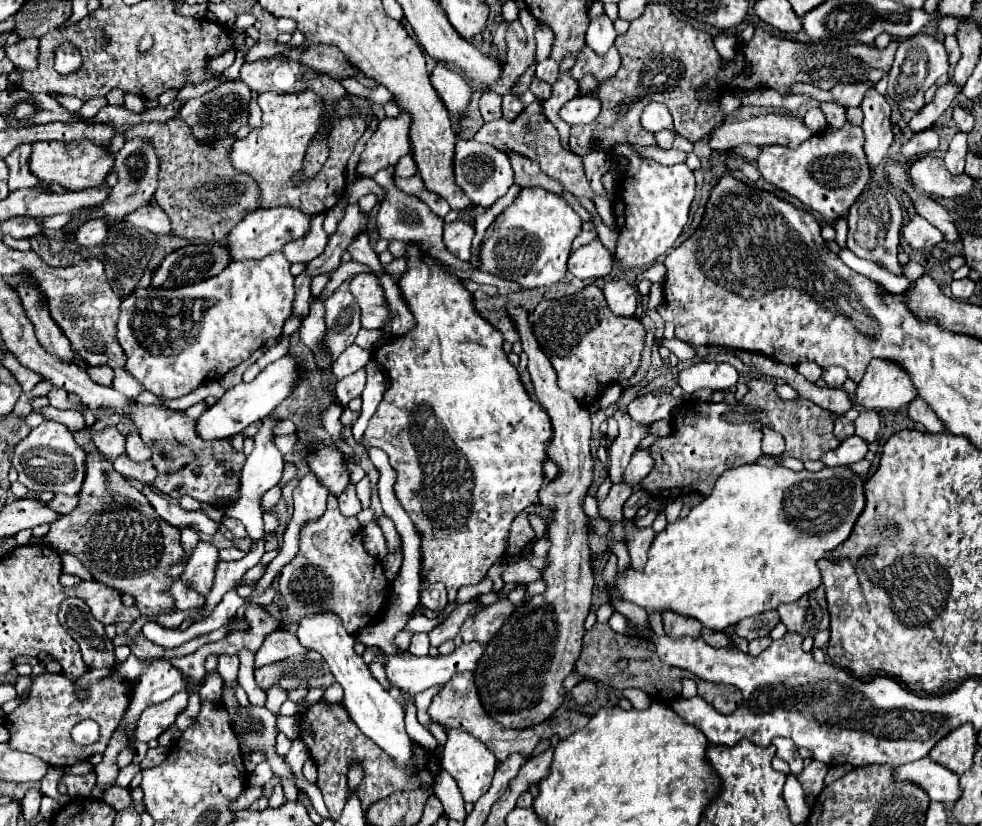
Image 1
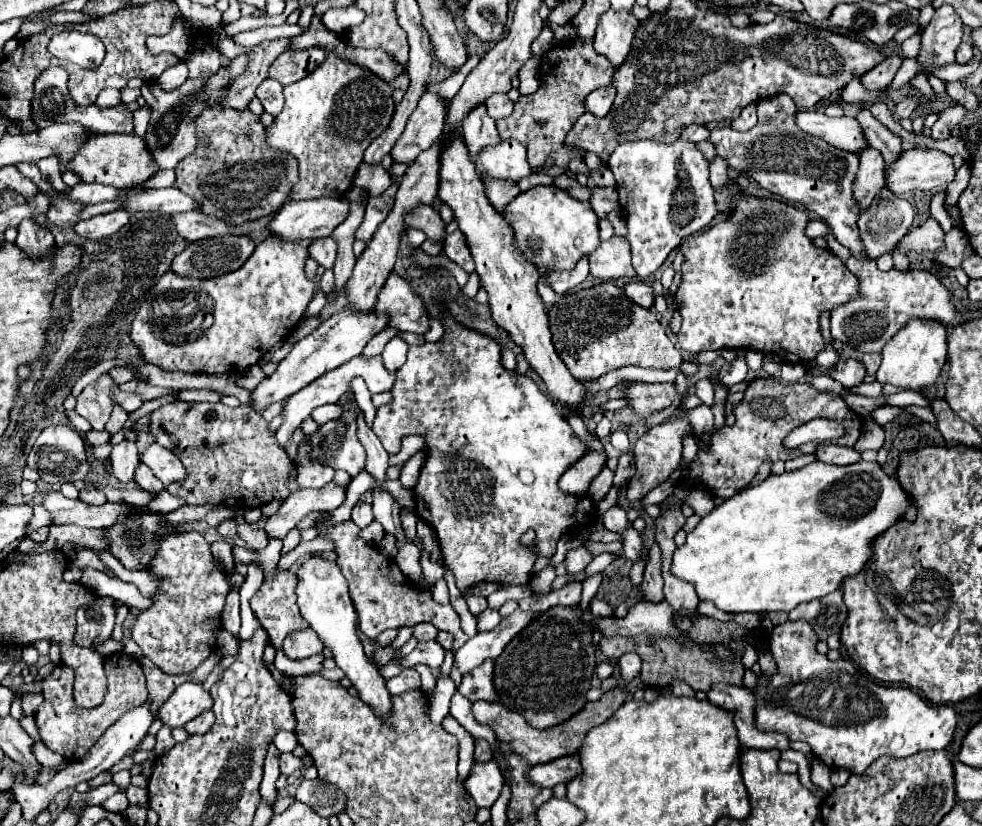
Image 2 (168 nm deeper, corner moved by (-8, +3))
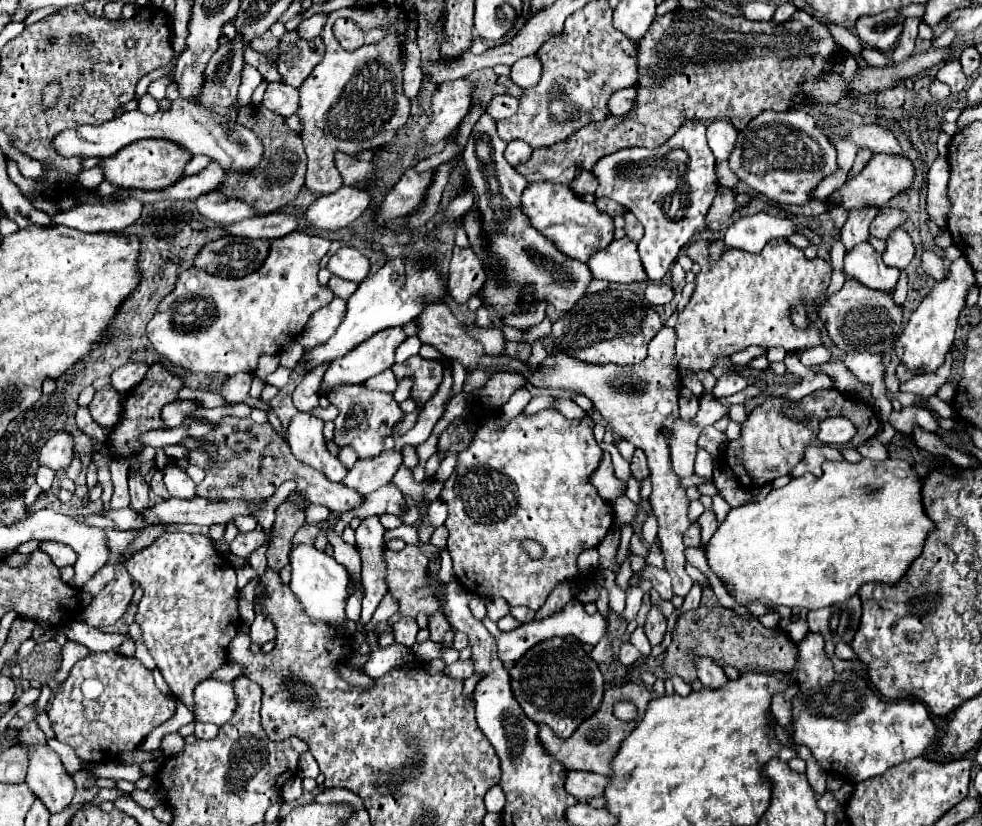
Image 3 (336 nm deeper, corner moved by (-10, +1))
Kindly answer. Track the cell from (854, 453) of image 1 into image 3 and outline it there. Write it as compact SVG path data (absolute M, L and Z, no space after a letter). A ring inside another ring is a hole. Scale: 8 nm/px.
M808 446L802 458L804 470L812 472L814 476L822 474L822 464L828 460L844 460L842 454L834 446Z

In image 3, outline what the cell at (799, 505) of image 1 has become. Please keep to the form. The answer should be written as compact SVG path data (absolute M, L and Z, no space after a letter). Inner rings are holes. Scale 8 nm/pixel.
M860 460L858 464L852 462L826 462L824 464L824 474L820 478L812 476L812 474L804 474L798 478L792 478L786 486L782 488L774 488L764 500L760 502L750 502L750 504L742 504L738 508L732 508L728 512L728 516L724 518L724 522L720 522L718 530L712 534L712 538L708 540L708 544L704 546L706 552L706 560L710 570L722 580L726 592L734 598L736 604L740 606L750 606L750 604L762 604L762 606L788 606L788 608L802 608L802 610L818 610L836 602L844 602L850 596L854 596L858 592L858 588L866 582L886 582L886 584L894 584L900 580L900 576L908 570L908 566L912 564L912 560L916 556L920 556L922 552L922 544L926 534L932 530L932 522L928 520L928 516L924 514L922 508L922 484L918 482L912 466L904 460Z

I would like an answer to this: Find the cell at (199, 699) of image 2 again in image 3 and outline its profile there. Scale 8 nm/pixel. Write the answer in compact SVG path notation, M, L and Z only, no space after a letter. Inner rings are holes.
M204 680L194 690L196 706L192 710L194 722L212 722L222 726L232 718L236 708L236 696L232 684L224 684L218 680Z

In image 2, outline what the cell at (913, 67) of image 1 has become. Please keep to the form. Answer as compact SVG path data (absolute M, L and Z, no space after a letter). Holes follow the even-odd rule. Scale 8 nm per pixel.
M942 6L922 32L922 48L918 60L924 66L944 66L954 62L954 52L964 36L964 22L954 8Z

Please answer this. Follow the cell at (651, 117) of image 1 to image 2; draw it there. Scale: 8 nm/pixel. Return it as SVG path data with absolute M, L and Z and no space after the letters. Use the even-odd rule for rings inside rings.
M786 94L764 98L758 102L758 124L752 130L736 132L732 128L714 128L710 142L716 146L718 156L724 158L730 168L754 178L768 192L778 194L788 202L798 202L818 214L818 218L830 226L838 242L850 250L852 258L870 260L860 238L856 224L858 216L854 216L852 198L852 184L860 156L842 152L824 140L802 132L796 126L796 114L798 108Z

